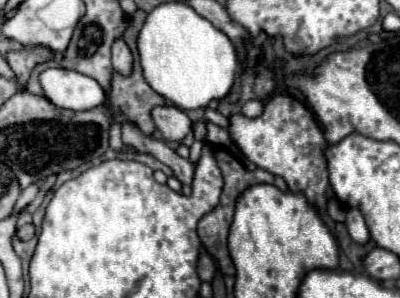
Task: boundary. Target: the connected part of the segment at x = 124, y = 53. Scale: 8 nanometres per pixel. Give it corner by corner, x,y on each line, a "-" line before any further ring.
121,38
115,40
111,54
113,54
115,72
119,72
123,76
129,76
131,70
133,70
133,56
131,56
131,50
127,48
127,44

